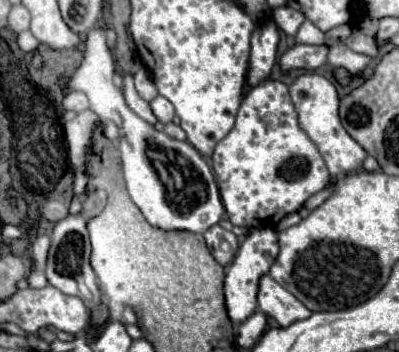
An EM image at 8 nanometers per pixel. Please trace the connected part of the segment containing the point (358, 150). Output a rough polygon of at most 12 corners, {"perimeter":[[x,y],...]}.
{"perimeter":[[315,72],[289,86],[331,172],[361,168],[367,152],[339,120],[335,84]]}

